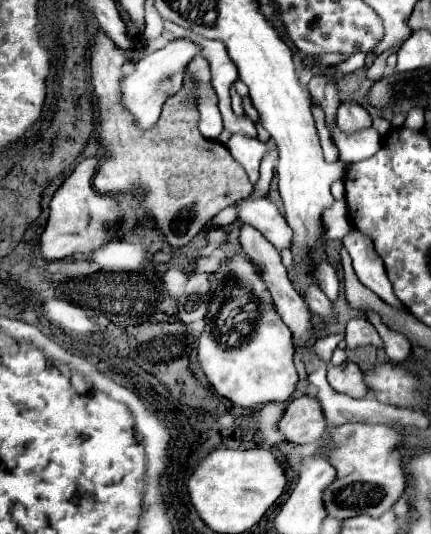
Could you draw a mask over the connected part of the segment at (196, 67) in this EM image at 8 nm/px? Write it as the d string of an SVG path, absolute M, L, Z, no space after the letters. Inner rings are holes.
M196 56L188 68L192 72L192 76L200 82L210 84L210 68L208 68L208 60L204 56Z

